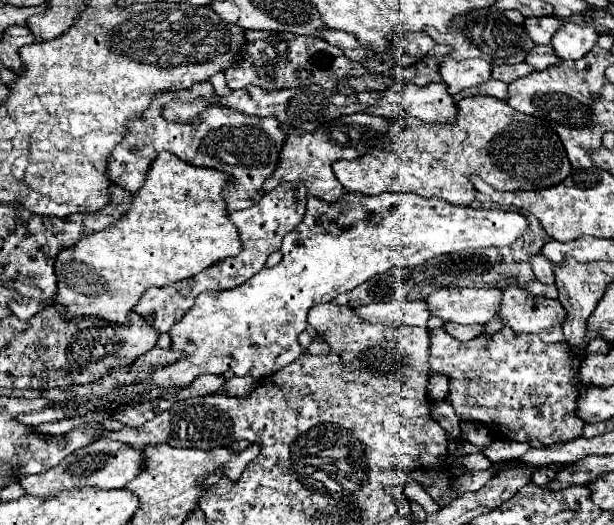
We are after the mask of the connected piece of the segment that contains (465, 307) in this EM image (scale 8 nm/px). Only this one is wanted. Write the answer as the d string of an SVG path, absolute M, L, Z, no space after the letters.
M439 289L427 299L431 317L461 325L487 323L499 309L499 289Z

